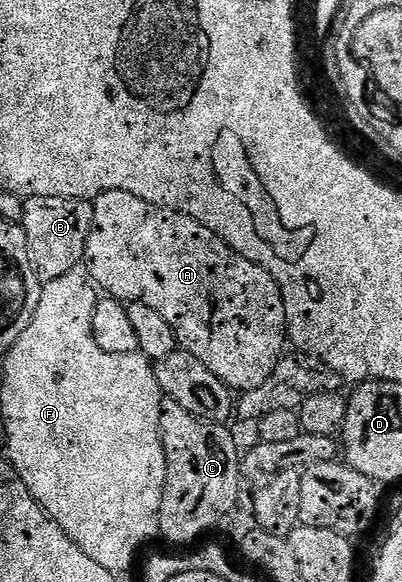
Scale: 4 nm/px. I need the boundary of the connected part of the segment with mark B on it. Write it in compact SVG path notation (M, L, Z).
M34 197L23 200L22 206L24 206L22 226L32 246L32 258L36 260L41 280L57 279L77 270L85 262L86 245L90 237L90 229L94 225L92 203L87 199L75 199L74 197Z

